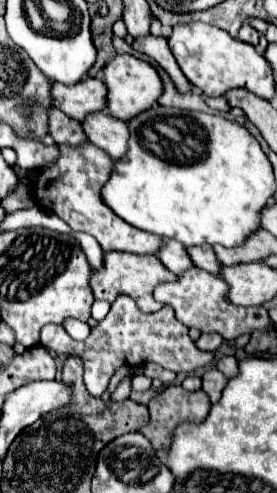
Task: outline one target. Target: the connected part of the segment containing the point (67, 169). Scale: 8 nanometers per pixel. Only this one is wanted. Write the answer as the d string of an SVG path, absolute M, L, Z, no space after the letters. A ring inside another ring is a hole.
M84 142L80 146L62 144L58 148L60 148L58 160L44 164L42 168L36 170L38 190L34 190L34 196L38 200L38 206L62 218L72 230L92 234L104 252L120 250L132 254L156 254L158 248L162 246L162 238L140 228L132 228L128 222L120 220L112 210L108 210L100 198L100 190L104 182L110 178L114 160L90 142Z

